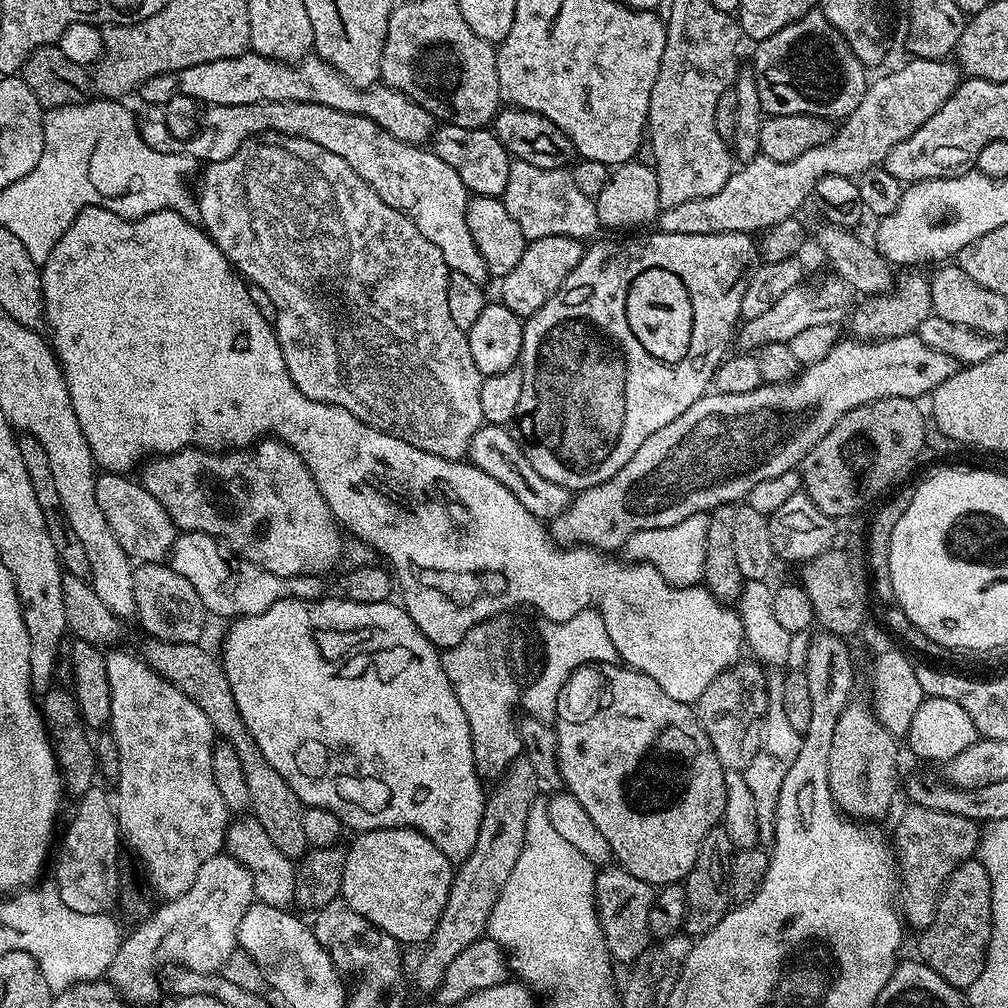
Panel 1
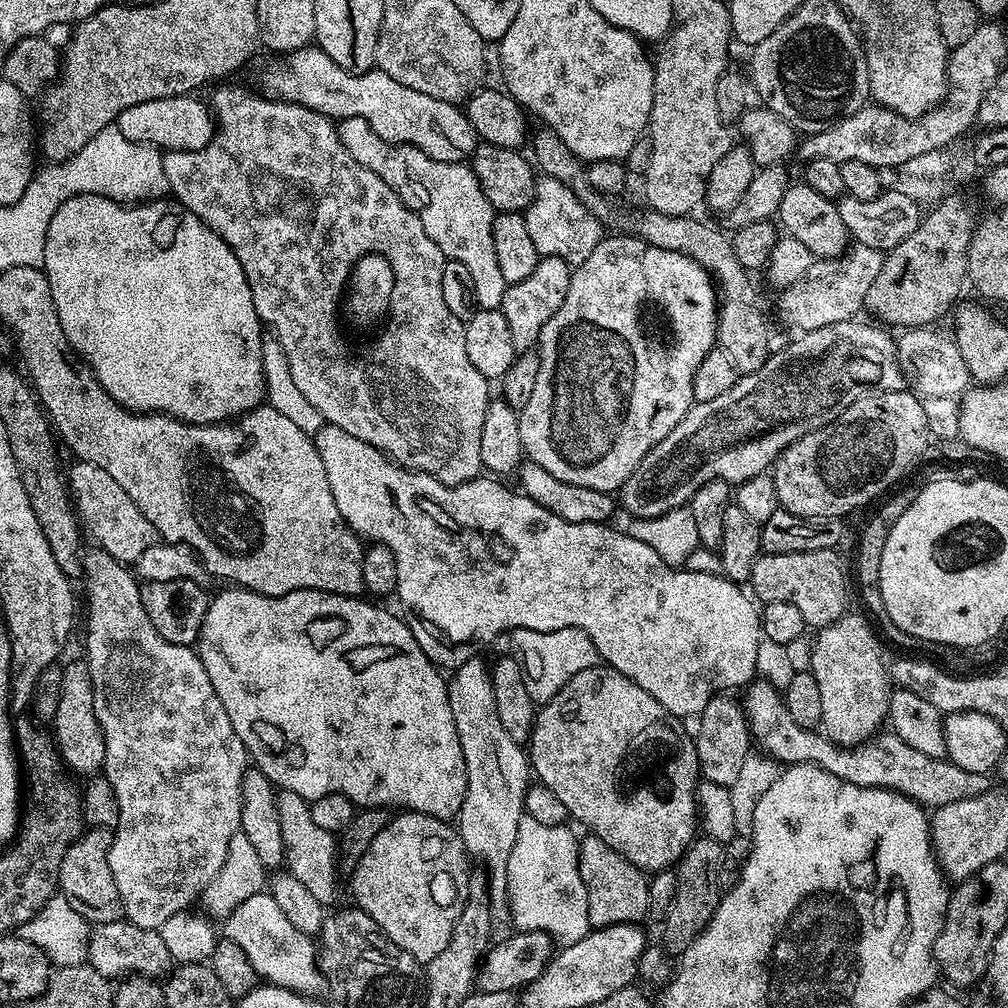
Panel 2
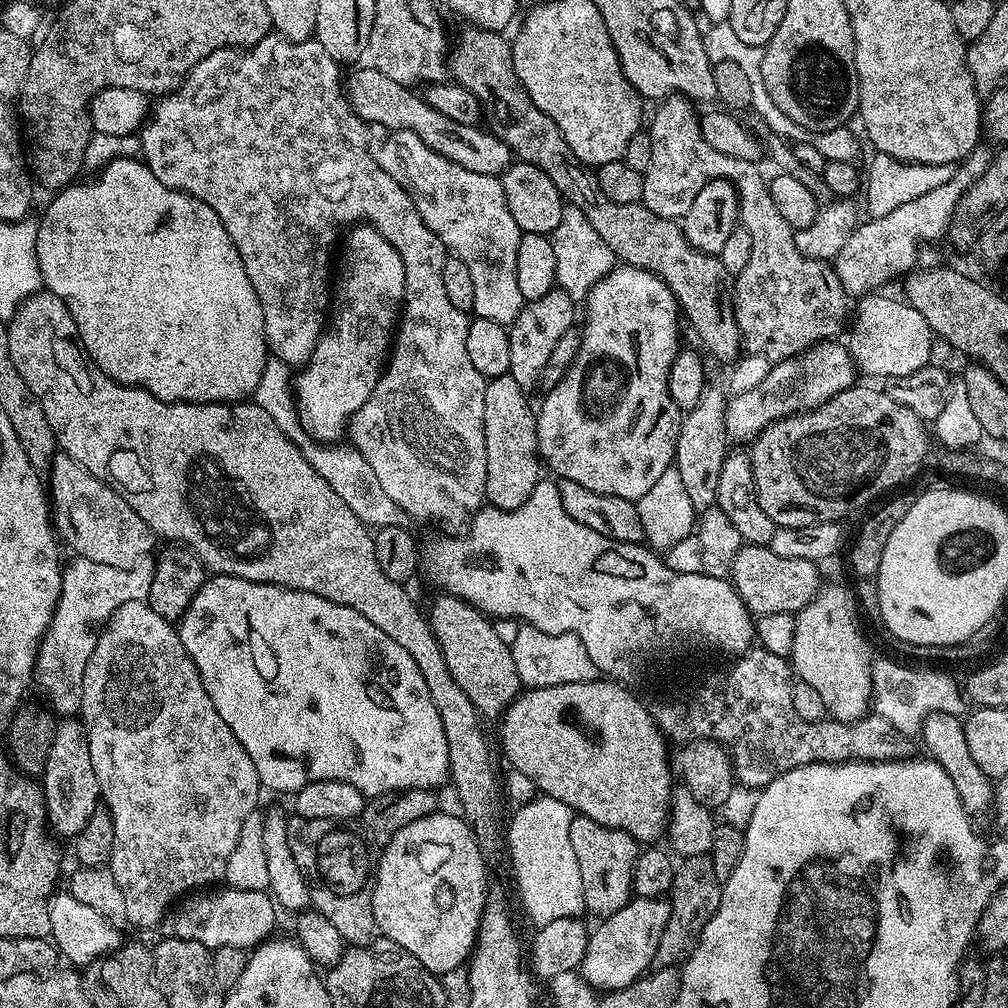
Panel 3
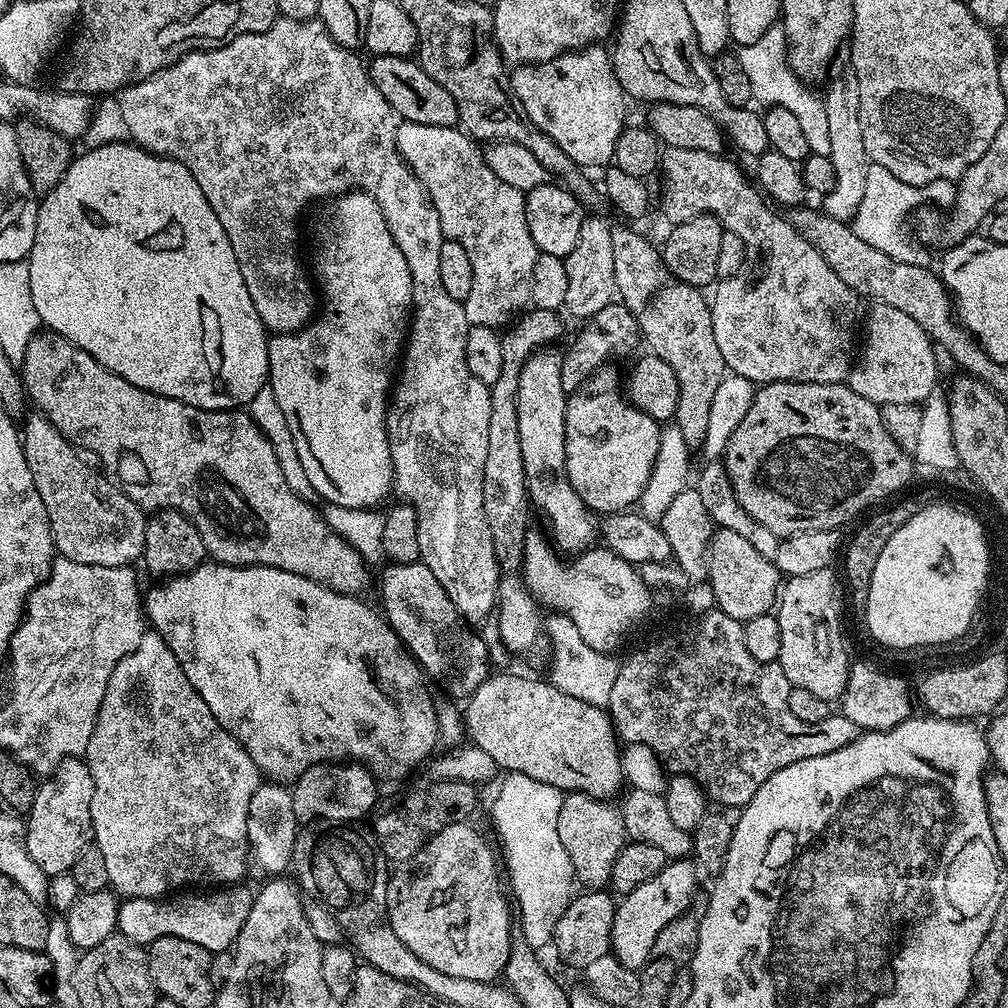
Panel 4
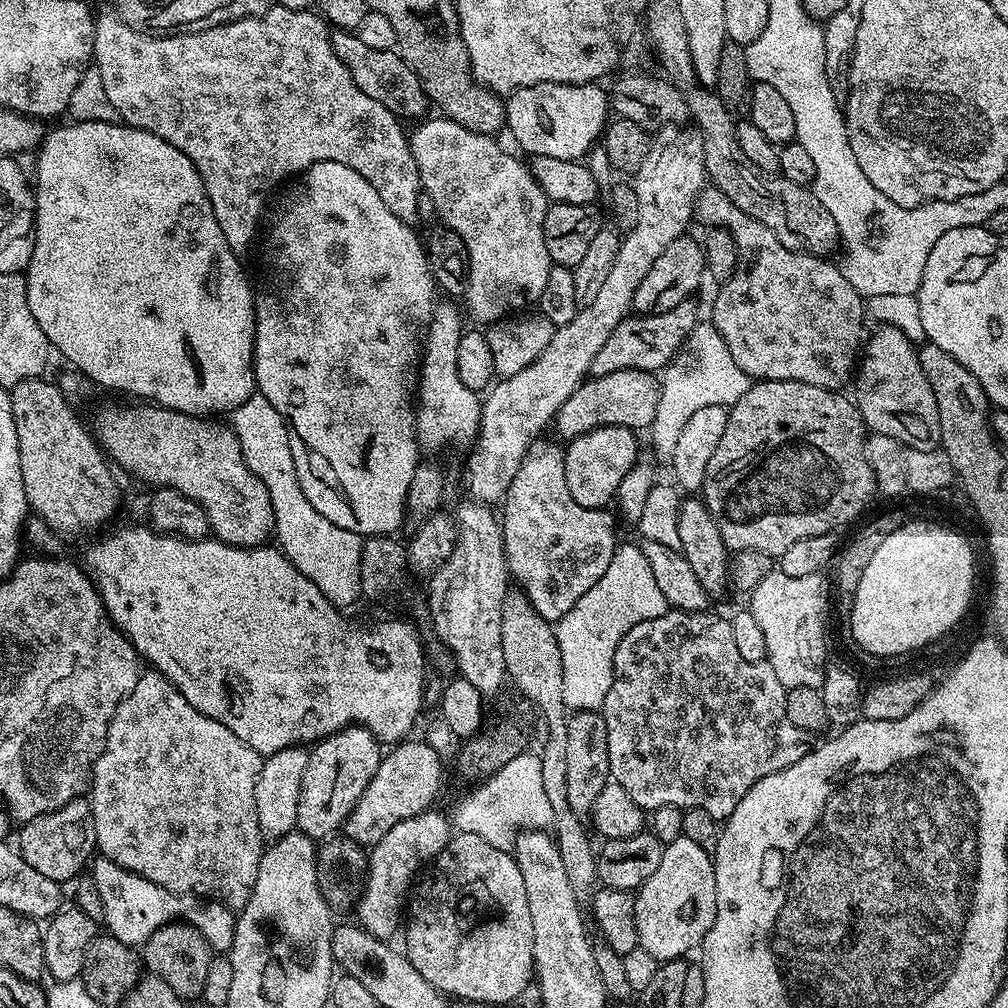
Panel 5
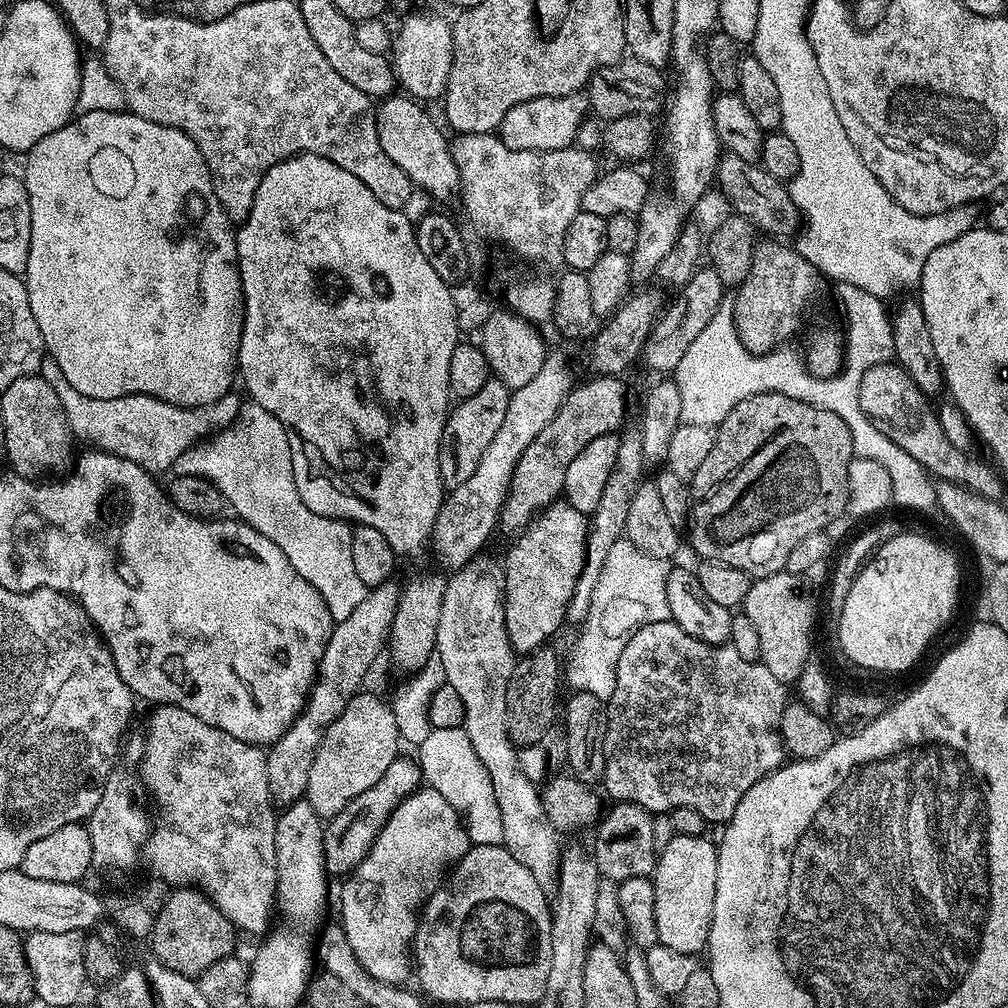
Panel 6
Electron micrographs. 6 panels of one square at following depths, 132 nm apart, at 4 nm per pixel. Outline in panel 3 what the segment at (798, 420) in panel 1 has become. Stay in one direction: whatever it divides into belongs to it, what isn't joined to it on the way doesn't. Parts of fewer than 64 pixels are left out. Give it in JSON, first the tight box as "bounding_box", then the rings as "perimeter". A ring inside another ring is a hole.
{"bounding_box":[724,342,858,442],"perimeter":[[[825,342],[808,348],[789,360],[777,360],[763,373],[761,381],[753,389],[737,392],[727,401],[724,409],[724,427],[727,435],[736,440],[751,442],[759,432],[783,416],[795,412],[808,412],[826,403],[834,394],[853,387],[857,383],[858,369],[847,347],[840,342]]]}

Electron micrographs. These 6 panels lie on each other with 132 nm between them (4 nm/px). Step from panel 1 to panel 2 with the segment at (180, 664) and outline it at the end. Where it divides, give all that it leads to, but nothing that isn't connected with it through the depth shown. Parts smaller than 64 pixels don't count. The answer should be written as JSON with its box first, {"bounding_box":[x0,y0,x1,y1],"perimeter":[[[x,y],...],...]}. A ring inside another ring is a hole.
{"bounding_box":[276,789,338,906],"perimeter":[[[279,789],[276,794],[278,802],[278,823],[282,829],[282,846],[284,847],[284,864],[318,902],[331,906],[336,900],[336,864],[338,865],[338,840],[330,830],[322,830],[314,818],[310,818],[309,801],[303,800],[294,790]]]}

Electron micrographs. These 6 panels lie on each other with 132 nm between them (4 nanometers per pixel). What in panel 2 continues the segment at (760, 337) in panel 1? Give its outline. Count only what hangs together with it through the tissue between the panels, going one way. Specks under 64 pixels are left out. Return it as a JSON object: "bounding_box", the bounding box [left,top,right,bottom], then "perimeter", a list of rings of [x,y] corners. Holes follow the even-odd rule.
{"bounding_box":[779,244,884,332],"perimeter":[[[860,244],[849,247],[844,255],[837,256],[834,260],[813,259],[810,270],[806,270],[806,274],[802,274],[798,282],[783,289],[779,295],[780,312],[789,324],[787,327],[809,332],[853,319],[857,315],[856,311],[864,308],[866,294],[869,293],[874,278],[877,278],[882,270],[883,262],[884,256],[880,250]]]}

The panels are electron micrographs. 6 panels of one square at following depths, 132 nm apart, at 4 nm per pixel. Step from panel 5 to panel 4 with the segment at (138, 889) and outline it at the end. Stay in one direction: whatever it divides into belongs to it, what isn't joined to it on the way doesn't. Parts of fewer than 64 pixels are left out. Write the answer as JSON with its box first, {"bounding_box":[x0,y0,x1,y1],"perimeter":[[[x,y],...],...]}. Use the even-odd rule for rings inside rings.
{"bounding_box":[116,886,254,954],"perimeter":[[[224,886],[219,890],[208,890],[212,892],[200,892],[197,896],[180,896],[177,900],[172,900],[173,898],[151,900],[133,896],[121,899],[118,922],[116,923],[119,935],[125,936],[130,942],[141,946],[153,944],[163,936],[173,936],[174,938],[186,938],[186,942],[194,942],[197,946],[202,946],[207,952],[213,954],[229,951],[235,945],[238,934],[246,922],[246,916],[250,914],[254,895],[253,889],[240,887],[244,886]]]}

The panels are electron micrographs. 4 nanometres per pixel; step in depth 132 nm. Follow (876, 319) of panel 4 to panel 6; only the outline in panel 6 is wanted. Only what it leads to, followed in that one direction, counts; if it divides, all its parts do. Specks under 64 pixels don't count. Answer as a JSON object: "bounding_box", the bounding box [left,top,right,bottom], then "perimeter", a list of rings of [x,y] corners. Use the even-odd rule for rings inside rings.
{"bounding_box":[859,363,1004,496],"perimeter":[[[892,363],[874,365],[867,370],[859,388],[859,405],[864,416],[870,417],[876,423],[876,429],[886,434],[896,446],[902,447],[910,458],[923,466],[931,477],[949,480],[952,484],[965,487],[967,490],[984,496],[991,495],[992,486],[1000,488],[1004,482],[1001,473],[984,463],[967,458],[969,455],[950,443],[937,413],[929,399],[918,390],[913,380],[901,370],[900,366]]]}

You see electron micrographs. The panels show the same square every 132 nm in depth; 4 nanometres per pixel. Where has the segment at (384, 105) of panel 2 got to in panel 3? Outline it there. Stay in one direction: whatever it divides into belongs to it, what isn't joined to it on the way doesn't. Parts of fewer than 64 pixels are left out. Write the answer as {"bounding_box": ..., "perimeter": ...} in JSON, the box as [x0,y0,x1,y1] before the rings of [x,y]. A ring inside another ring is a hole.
{"bounding_box":[346,66,514,176],"perimeter":[[[371,66],[360,67],[355,69],[357,72],[352,77],[347,77],[346,95],[352,109],[369,125],[381,124],[390,129],[410,130],[410,134],[418,134],[430,150],[442,154],[442,158],[450,158],[450,162],[458,162],[458,166],[466,166],[466,170],[474,170],[474,174],[499,176],[513,163],[514,157],[506,142],[492,132],[475,124],[454,122],[454,118],[438,114],[438,110],[429,106],[421,95],[416,93],[415,96],[411,87],[394,82],[394,78],[386,78],[386,74]]]}

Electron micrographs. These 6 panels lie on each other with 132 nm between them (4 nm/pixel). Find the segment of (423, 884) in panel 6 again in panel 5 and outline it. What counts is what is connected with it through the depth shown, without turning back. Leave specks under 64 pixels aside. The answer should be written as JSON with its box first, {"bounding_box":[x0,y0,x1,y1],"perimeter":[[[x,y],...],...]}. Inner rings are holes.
{"bounding_box":[354,810,454,938],"perimeter":[[[427,810],[418,813],[416,817],[399,821],[377,844],[371,845],[362,891],[354,904],[357,916],[355,919],[360,927],[365,928],[370,934],[381,938],[392,938],[396,927],[398,932],[402,924],[402,913],[405,911],[406,901],[414,884],[412,875],[424,863],[427,865],[435,861],[453,835],[454,828],[449,817],[447,820],[442,813],[434,811]],[[363,888],[364,893],[362,893]]]}

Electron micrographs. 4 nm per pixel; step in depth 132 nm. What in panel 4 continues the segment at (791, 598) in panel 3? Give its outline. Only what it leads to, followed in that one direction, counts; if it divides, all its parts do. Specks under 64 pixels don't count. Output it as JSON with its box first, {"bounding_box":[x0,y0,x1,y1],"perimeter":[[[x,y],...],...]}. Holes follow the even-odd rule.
{"bounding_box":[706,527,782,622],"perimeter":[[[717,527],[712,533],[712,541],[708,543],[708,579],[706,582],[712,587],[712,593],[716,599],[715,607],[719,611],[730,614],[730,618],[743,622],[750,618],[758,618],[758,614],[766,614],[775,609],[780,595],[782,574],[771,560],[762,558],[762,554],[758,554],[758,550],[754,550],[754,546],[746,542],[746,538],[734,534],[734,530],[729,528]]]}

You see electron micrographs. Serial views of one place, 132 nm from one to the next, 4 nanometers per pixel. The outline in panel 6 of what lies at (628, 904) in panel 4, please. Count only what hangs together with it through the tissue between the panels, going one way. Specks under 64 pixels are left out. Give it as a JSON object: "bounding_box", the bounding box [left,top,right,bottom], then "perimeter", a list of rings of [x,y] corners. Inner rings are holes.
{"bounding_box":[650,835,718,956],"perimeter":[[[675,835],[670,843],[658,852],[656,871],[650,877],[654,886],[654,922],[658,922],[659,943],[670,946],[670,950],[678,950],[691,956],[703,953],[707,949],[710,922],[714,914],[714,890],[718,886],[718,848],[708,839],[707,835]]]}

